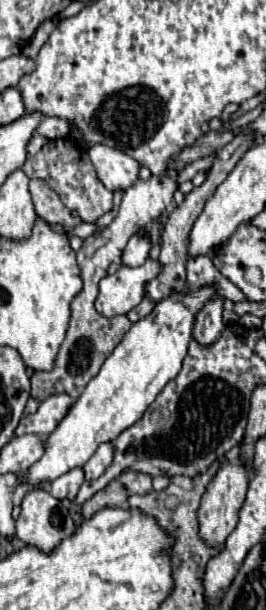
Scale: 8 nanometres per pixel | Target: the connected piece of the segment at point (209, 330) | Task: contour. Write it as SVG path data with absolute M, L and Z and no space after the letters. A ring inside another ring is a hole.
M222 299L208 301L204 309L196 315L196 325L192 337L200 345L212 345L222 335Z

